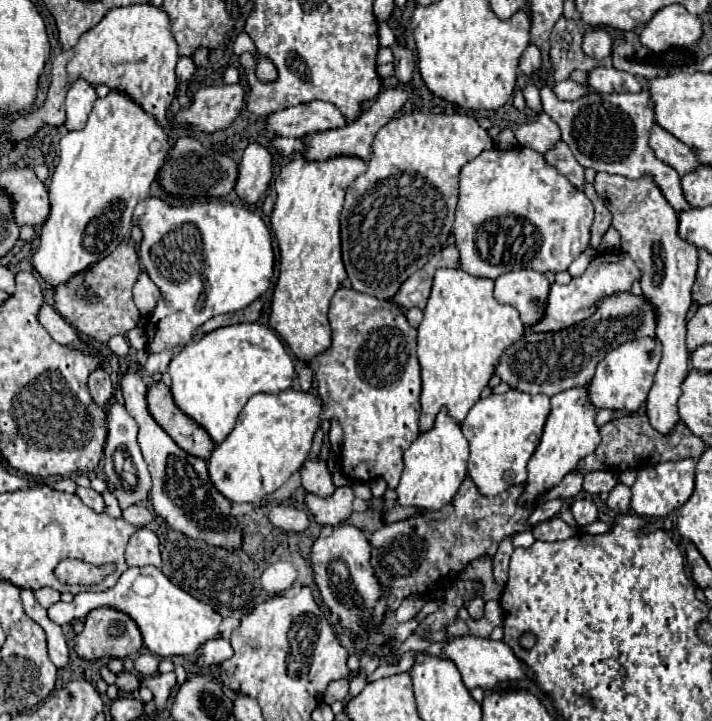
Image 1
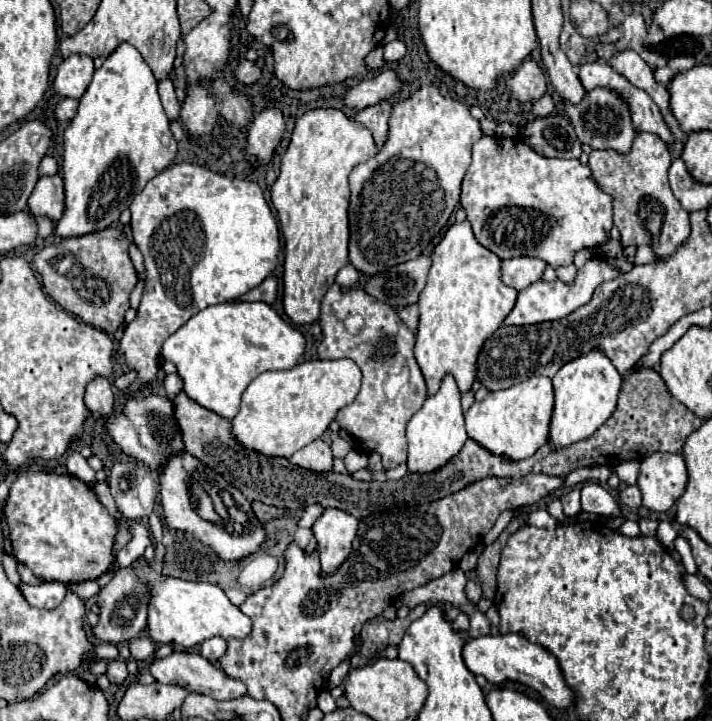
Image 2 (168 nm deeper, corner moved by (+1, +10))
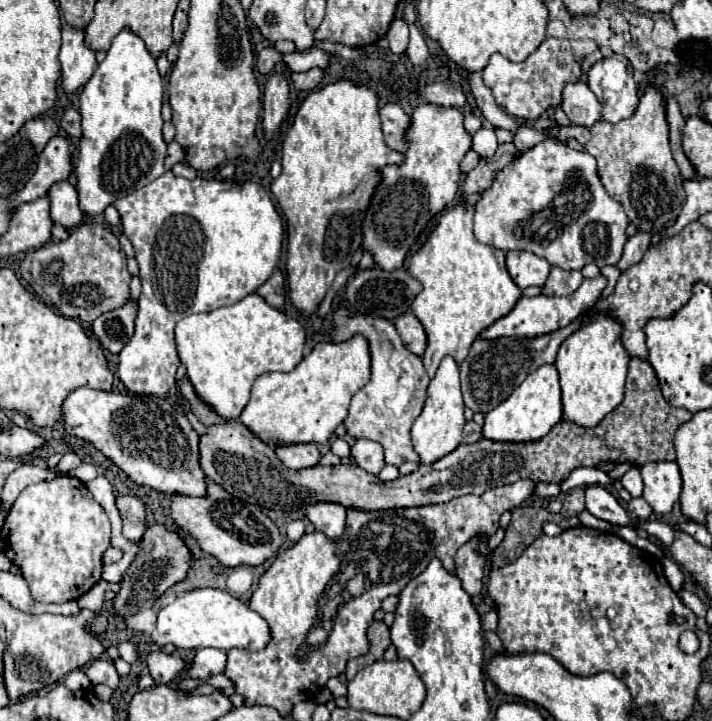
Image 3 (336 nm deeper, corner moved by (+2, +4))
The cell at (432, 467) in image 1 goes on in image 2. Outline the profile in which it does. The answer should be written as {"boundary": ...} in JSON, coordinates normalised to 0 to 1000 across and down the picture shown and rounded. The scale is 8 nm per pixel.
{"boundary":[[[625,520],[617,542],[611,548],[603,548],[594,564],[580,576],[580,581],[572,589],[572,612],[574,612],[572,645],[577,656],[611,653],[645,628],[645,623],[656,612],[656,598],[647,570],[647,545],[642,540],[636,520]]]}

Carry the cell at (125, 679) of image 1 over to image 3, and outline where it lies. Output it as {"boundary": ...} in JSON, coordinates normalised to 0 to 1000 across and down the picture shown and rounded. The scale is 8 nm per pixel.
{"boundary":[[[135,914],[126,920],[126,925],[121,928],[121,936],[124,942],[138,950],[138,947],[146,947],[152,950],[154,956],[163,956],[169,950],[169,936],[163,931],[163,925],[154,920],[154,917],[146,917],[146,914]]]}

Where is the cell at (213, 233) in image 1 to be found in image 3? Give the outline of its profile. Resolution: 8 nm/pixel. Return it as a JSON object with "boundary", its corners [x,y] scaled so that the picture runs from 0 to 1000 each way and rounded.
{"boundary":[[[233,237],[225,248],[213,251],[197,265],[166,276],[160,287],[171,301],[177,329],[188,340],[199,390],[191,456],[166,492],[166,523],[183,545],[228,551],[244,537],[244,520],[253,506],[247,498],[244,474],[247,448],[270,434],[287,434],[326,423],[374,393],[396,351],[396,304],[388,295],[379,270],[362,254],[326,254],[281,245],[267,251],[247,245],[242,237]]]}

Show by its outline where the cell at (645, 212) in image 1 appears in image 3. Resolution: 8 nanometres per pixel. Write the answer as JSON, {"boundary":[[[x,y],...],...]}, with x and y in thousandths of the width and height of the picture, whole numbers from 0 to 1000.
{"boundary":[[[921,121],[907,123],[888,165],[876,165],[862,173],[848,168],[834,171],[829,176],[831,190],[820,201],[840,226],[840,243],[854,270],[876,287],[885,309],[904,323],[924,323],[938,307],[952,301],[961,282],[958,243],[938,201],[933,143],[927,143],[927,132],[921,132],[921,126]]]}

